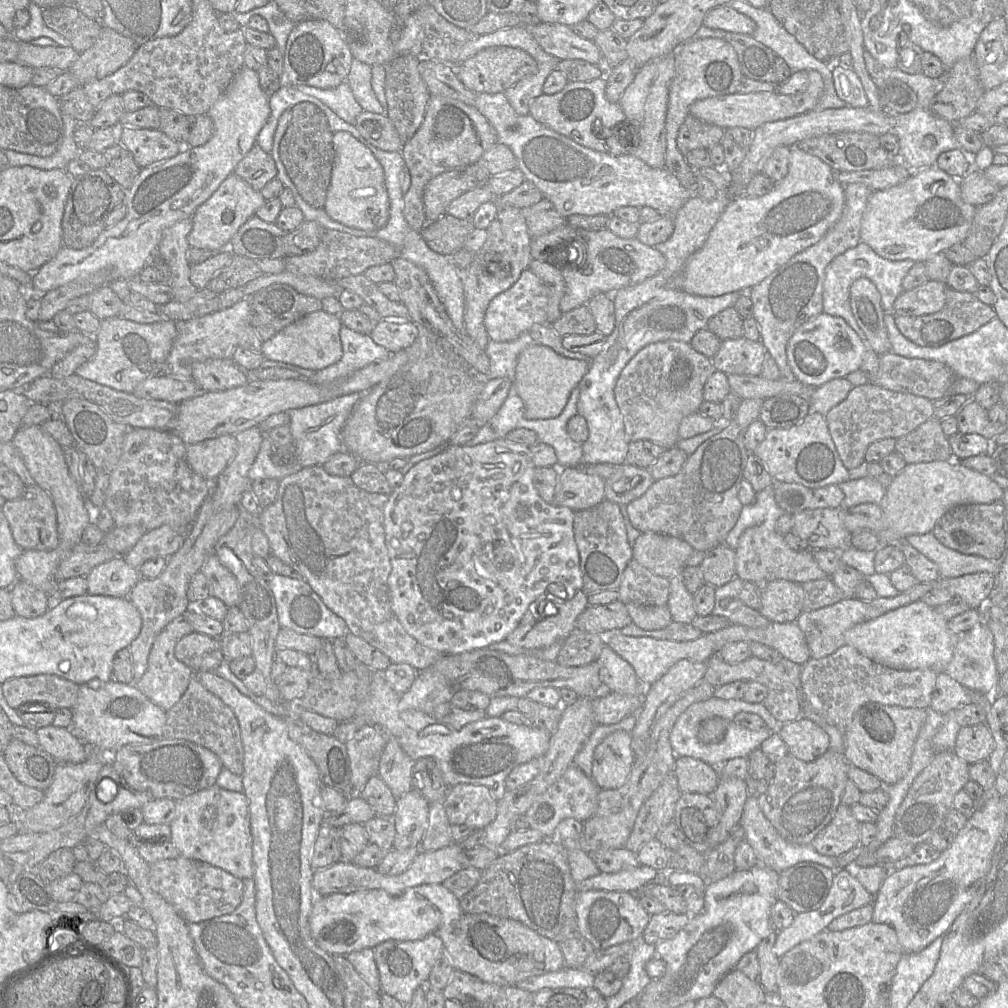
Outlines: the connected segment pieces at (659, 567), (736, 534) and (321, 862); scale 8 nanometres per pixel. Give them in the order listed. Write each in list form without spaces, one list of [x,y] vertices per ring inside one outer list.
[[[654,532],[639,535],[632,558],[658,576],[670,579],[682,572],[695,550],[684,540]]]
[[[768,486],[756,493],[753,503],[742,507],[737,522],[729,531],[723,544],[735,550],[740,536],[746,529],[761,525],[769,530],[775,530],[776,521],[785,513],[775,501],[773,487]]]
[[[322,824],[313,847],[312,868],[314,870],[326,868],[341,860],[340,828]]]

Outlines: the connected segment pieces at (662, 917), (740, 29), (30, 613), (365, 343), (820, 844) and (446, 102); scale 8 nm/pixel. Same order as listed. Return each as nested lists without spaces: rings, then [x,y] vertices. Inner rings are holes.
[[[669,911],[651,915],[642,934],[642,940],[656,945],[660,941],[670,939],[689,923],[690,918],[687,913],[675,914]]]
[[[728,4],[711,9],[704,17],[704,26],[711,29],[722,29],[726,32],[751,35],[755,22],[743,13],[738,12]]]
[[[22,581],[15,583],[10,592],[15,614],[21,618],[37,618],[53,603],[45,592]]]
[[[346,326],[340,329],[342,358],[335,364],[316,371],[310,379],[316,385],[337,382],[355,371],[380,360],[386,359],[391,353],[377,345],[369,335],[356,332]]]
[[[841,803],[831,822],[816,835],[811,846],[822,855],[839,857],[860,843],[860,824],[851,808]]]
[[[430,95],[422,124],[401,150],[411,177],[411,186],[404,195],[403,209],[403,216],[409,227],[421,232],[427,224],[423,194],[432,178],[476,163],[496,143],[497,136],[493,127],[474,106],[450,97]]]

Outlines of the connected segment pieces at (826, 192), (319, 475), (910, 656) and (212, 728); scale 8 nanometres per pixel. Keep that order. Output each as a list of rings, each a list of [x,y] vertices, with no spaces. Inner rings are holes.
[[[791,145],[789,147],[790,156],[789,156],[789,167],[788,173],[786,176],[775,183],[773,189],[759,197],[748,197],[746,195],[739,195],[732,197],[728,200],[724,211],[720,215],[719,219],[711,229],[705,243],[701,248],[695,251],[686,261],[682,270],[675,275],[669,282],[668,286],[670,288],[682,290],[689,294],[698,295],[698,296],[720,296],[723,294],[731,292],[747,292],[760,283],[763,279],[789,261],[795,254],[806,249],[807,247],[818,242],[826,232],[837,222],[840,218],[843,207],[844,207],[844,186],[837,180],[836,172],[825,162],[823,162],[818,157],[811,155],[799,149],[796,145]]]
[[[322,466],[305,467],[279,481],[276,500],[259,512],[259,527],[268,538],[271,555],[298,570],[301,579],[346,622],[352,634],[380,650],[392,663],[406,663],[422,671],[443,654],[412,637],[392,611],[388,587],[391,562],[384,530],[384,506],[388,500],[389,495],[369,493],[357,487],[349,476],[330,475]]]
[[[919,600],[910,605],[890,611],[878,618],[855,625],[845,634],[845,644],[854,647],[860,654],[883,666],[896,670],[933,669],[944,672],[953,658],[960,636],[948,627],[948,621],[935,608]]]
[[[195,676],[191,678],[181,699],[166,711],[163,738],[193,742],[216,754],[223,767],[232,773],[242,775],[244,771],[244,749],[235,714],[217,696],[209,692]]]

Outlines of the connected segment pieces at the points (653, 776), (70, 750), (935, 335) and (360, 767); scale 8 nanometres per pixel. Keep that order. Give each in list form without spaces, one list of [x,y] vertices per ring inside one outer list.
[[[702,680],[696,686],[687,691],[682,695],[657,721],[654,726],[650,743],[646,753],[643,756],[636,758],[632,770],[629,774],[627,781],[623,786],[616,789],[600,789],[597,798],[597,809],[591,818],[584,822],[583,833],[581,838],[578,839],[577,845],[585,853],[595,852],[598,850],[607,850],[607,849],[618,849],[623,848],[634,828],[636,818],[640,811],[643,803],[652,795],[652,793],[659,787],[665,777],[674,772],[674,765],[676,761],[676,755],[670,744],[670,732],[675,724],[677,718],[693,703],[705,701],[714,696],[715,687]]]
[[[49,725],[36,731],[40,747],[57,763],[82,763],[87,759],[87,746],[76,738],[70,728]]]
[[[948,286],[945,305],[940,311],[920,316],[894,315],[899,331],[910,341],[926,347],[938,347],[973,333],[995,317],[993,306],[980,301],[974,293],[953,290]]]
[[[366,725],[345,742],[351,769],[349,784],[342,790],[347,801],[360,797],[369,778],[378,773],[388,738],[378,726]]]

